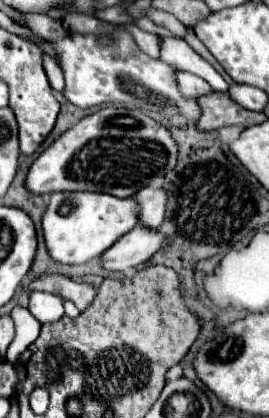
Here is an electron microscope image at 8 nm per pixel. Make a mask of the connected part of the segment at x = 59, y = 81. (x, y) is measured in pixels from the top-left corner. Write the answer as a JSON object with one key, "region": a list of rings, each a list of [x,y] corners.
{"region":[[[43,56],[43,66],[45,66],[45,72],[47,72],[47,78],[49,78],[49,84],[53,90],[59,90],[63,92],[63,72],[59,68],[59,64],[51,58],[51,56]]]}

